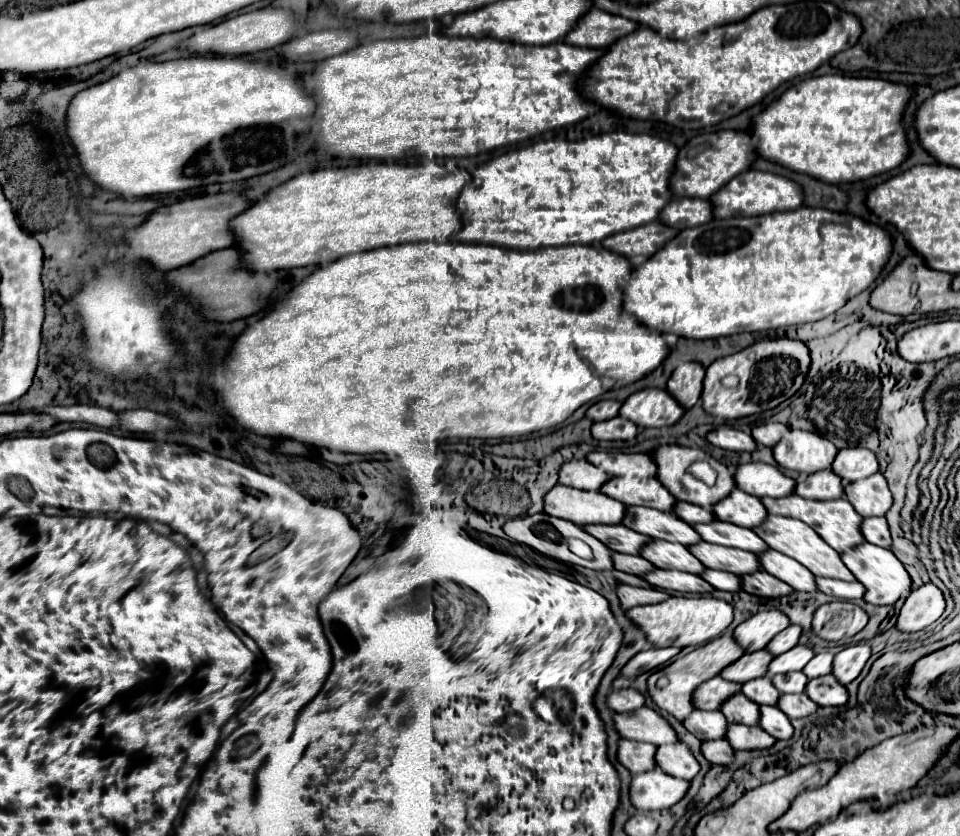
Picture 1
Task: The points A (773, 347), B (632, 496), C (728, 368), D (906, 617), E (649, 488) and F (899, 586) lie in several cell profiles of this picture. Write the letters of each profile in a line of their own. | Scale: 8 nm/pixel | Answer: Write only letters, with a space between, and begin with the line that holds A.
A C
B E
D
F

